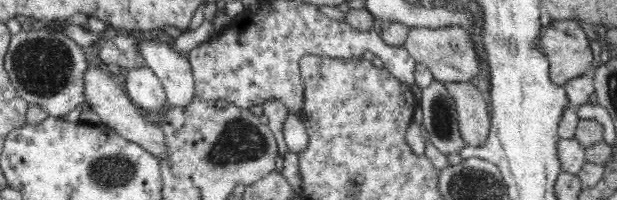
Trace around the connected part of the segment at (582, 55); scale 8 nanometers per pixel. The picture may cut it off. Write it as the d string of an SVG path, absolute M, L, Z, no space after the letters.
M553 20L549 27L542 29L540 43L536 49L548 60L548 76L557 86L564 86L572 79L584 76L588 69L594 67L594 55L588 42L588 35L574 20Z

